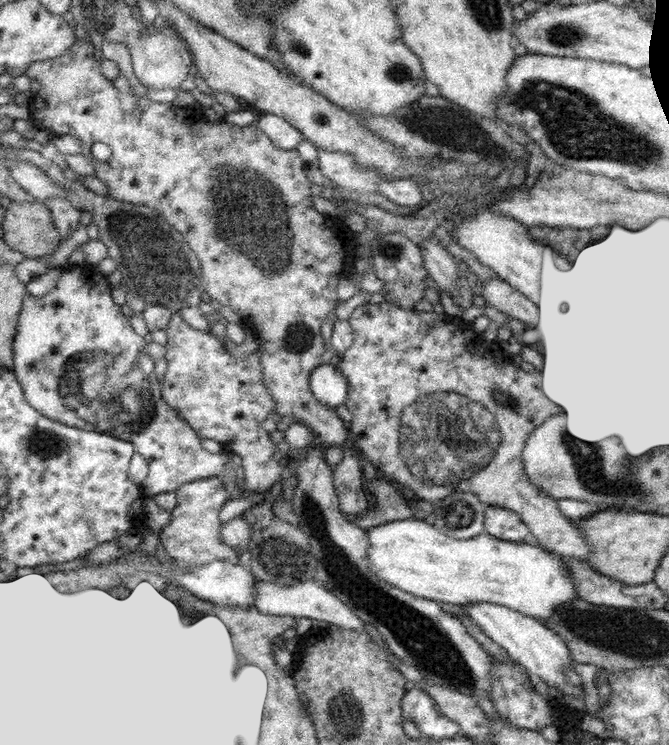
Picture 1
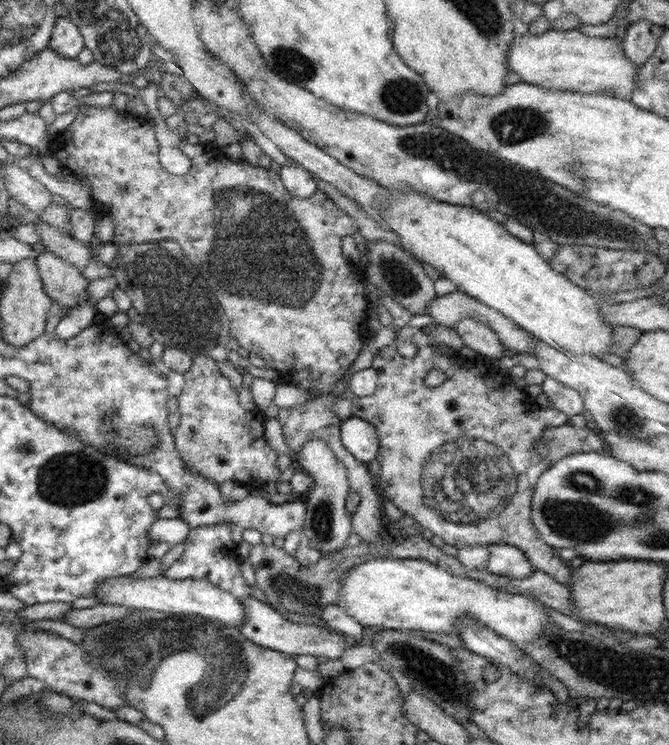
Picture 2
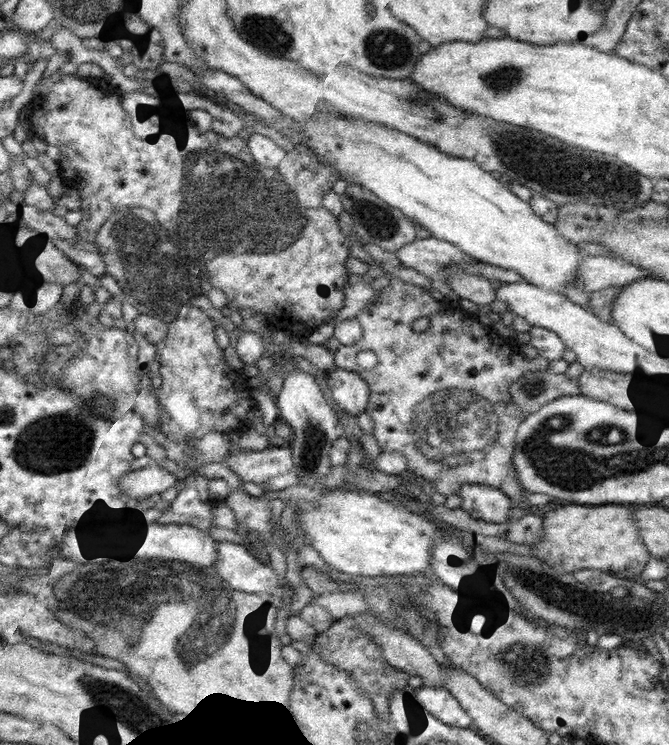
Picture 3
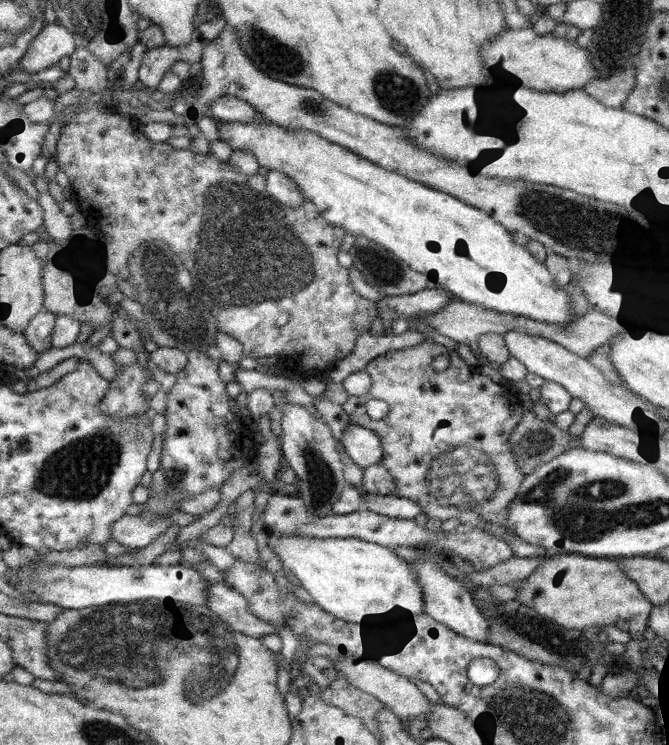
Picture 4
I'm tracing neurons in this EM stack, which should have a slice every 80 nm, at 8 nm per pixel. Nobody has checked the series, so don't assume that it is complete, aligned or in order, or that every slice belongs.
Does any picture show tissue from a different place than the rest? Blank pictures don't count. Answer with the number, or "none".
none

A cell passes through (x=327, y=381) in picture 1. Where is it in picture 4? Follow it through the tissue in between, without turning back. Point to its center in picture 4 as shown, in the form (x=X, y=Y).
(x=364, y=447)

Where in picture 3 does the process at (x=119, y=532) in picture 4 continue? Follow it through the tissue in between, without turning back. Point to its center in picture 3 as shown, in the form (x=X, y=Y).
(x=138, y=484)

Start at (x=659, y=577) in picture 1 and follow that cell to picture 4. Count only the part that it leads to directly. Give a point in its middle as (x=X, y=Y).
(x=657, y=579)

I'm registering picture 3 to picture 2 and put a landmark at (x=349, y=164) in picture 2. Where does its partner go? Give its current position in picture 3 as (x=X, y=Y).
(x=343, y=121)

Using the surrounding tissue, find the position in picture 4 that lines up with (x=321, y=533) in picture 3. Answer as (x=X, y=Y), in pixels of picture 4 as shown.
(x=327, y=581)

